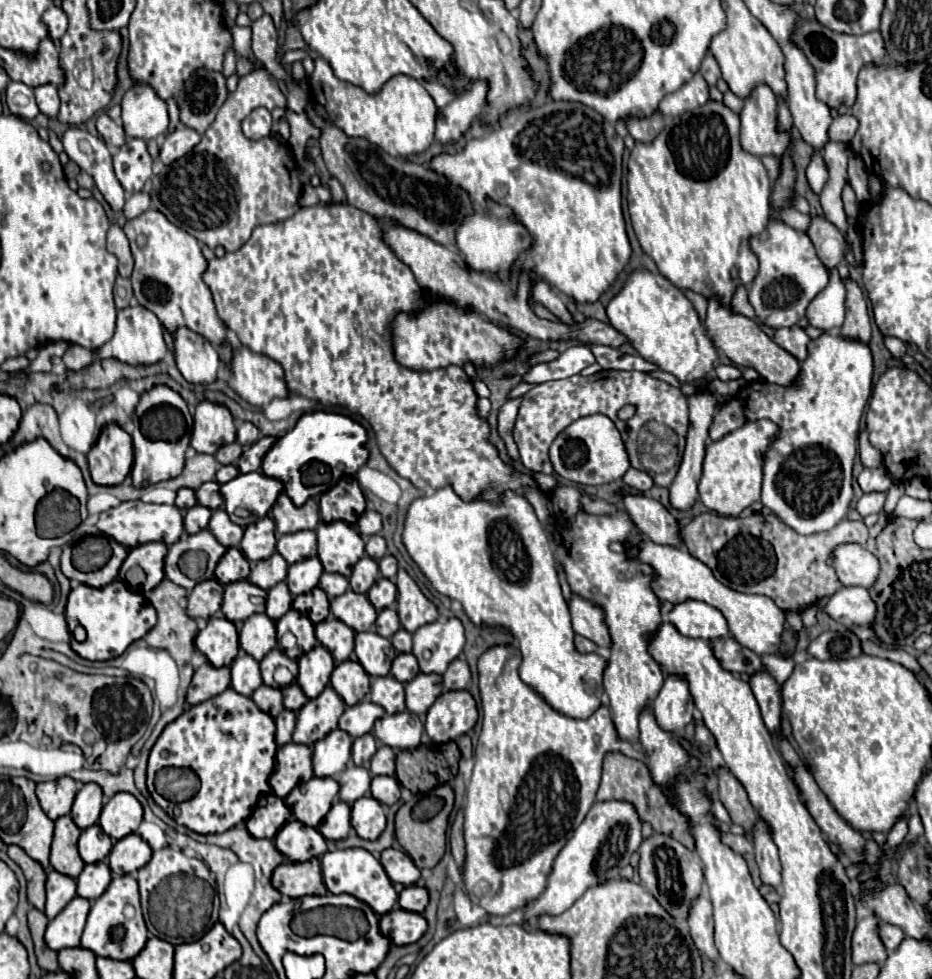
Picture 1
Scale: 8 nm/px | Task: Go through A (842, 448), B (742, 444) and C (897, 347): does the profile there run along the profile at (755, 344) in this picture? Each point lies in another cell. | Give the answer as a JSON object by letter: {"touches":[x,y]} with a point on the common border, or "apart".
{"A":{"touches":[783,385]},"B":"apart","C":"apart"}

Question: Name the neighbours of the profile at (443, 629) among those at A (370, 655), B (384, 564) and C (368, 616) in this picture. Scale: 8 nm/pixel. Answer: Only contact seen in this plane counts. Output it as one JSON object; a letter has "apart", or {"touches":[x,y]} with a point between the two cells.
{"A":"apart","B":"apart","C":"apart"}

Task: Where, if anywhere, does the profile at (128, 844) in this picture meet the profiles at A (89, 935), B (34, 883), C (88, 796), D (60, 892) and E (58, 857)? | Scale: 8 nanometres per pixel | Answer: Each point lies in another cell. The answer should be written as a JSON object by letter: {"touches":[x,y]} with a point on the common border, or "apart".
{"A":{"touches":[121,875]},"B":"apart","C":"apart","D":"apart","E":"apart"}

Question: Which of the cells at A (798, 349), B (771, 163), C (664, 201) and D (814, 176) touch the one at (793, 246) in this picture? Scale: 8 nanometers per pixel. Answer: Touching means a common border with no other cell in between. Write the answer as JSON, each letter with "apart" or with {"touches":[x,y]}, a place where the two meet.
{"A":{"touches":[786,326]},"B":"apart","C":{"touches":[755,252]},"D":"apart"}

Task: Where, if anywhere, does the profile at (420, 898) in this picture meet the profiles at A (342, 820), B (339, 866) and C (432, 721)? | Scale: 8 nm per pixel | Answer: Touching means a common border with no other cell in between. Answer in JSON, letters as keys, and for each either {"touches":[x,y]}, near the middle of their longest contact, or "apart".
{"A":"apart","B":{"touches":[397,897]},"C":"apart"}

